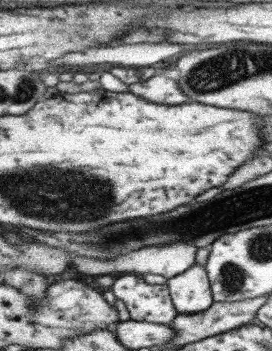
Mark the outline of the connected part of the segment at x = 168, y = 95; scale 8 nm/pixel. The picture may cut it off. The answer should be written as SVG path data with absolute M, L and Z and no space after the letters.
M163 74L154 75L143 82L140 80L131 83L129 84L129 91L155 104L177 106L177 104L185 104L185 102L190 101L179 89L179 83L171 81Z

